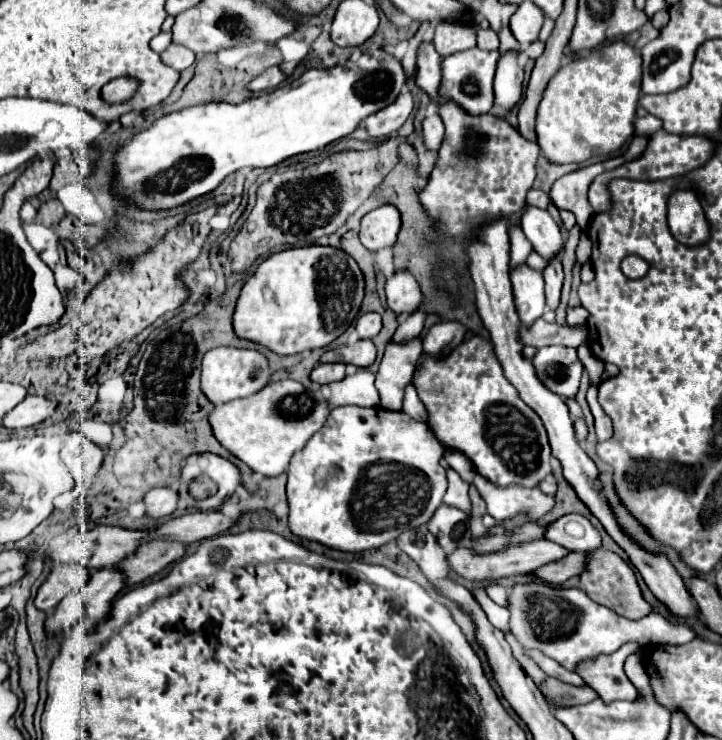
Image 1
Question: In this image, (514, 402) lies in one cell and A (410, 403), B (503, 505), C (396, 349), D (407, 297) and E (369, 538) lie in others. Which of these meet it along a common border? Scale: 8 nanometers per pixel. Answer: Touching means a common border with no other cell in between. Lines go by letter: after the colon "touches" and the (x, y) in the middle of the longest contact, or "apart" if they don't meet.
A: touches (421, 401)
B: touches (505, 485)
C: touches (413, 372)
D: apart
E: touches (433, 433)

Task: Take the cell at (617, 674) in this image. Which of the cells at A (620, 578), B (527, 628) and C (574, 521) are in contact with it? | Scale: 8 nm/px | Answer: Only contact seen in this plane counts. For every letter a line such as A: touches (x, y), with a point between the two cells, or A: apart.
A: apart
B: touches (606, 654)
C: apart

